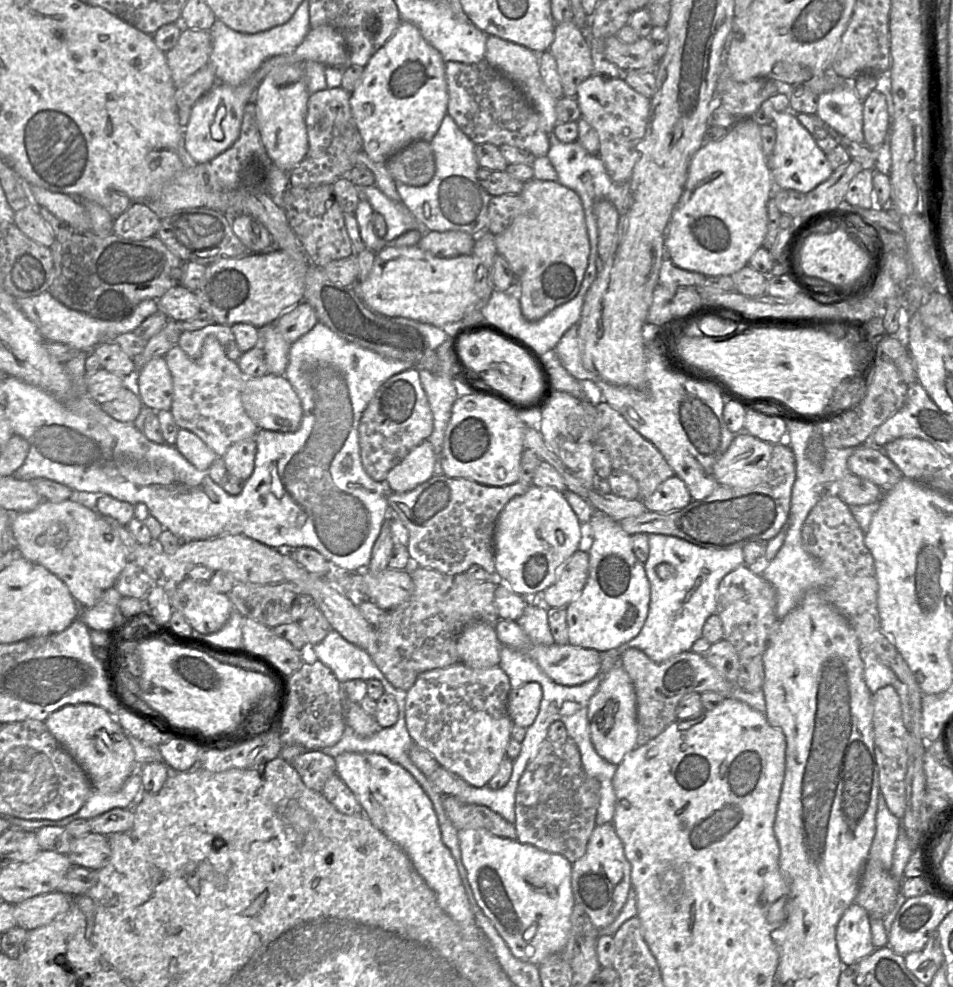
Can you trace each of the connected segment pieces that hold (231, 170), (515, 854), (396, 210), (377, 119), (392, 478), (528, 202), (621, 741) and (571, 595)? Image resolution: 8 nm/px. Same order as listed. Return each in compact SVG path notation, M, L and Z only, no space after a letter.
M249 102L243 114L240 135L235 143L211 161L193 166L198 177L202 177L207 192L250 192L273 197L276 205L282 206L282 198L290 185L288 173L279 169L269 158L262 143L257 123L255 103Z
M483 828L463 829L458 831L460 841L461 857L467 871L467 880L471 887L474 899L484 915L492 923L498 934L505 941L512 954L523 962L540 965L546 958L561 951L568 943L572 934L571 914L575 905L572 891L572 863L559 854L543 851L533 845L523 844L517 839L508 839L493 835Z
M375 186L357 188L360 191L361 199L366 199L374 212L384 217L387 225L387 233L383 237L385 241L393 241L409 230L427 232L402 200L400 202L390 200Z
M401 21L392 37L370 58L360 82L350 95L354 122L363 142L363 150L375 163L386 163L395 153L415 141L431 142L447 114L448 92L445 61L421 35L413 23Z
M425 440L387 474L385 484L389 492L405 493L426 482L434 475L436 456L432 444Z
M533 178L524 183L520 195L524 201L524 211L504 232L494 236L497 254L506 259L514 273L514 279L520 283L519 302L522 315L527 321L534 322L576 296L588 265L590 244L584 209L575 191L558 181Z
M622 665L613 667L601 682L588 705L588 722L593 746L603 759L619 765L637 747L638 724L636 694L633 683Z
M578 549L560 567L555 581L542 592L545 607L566 607L581 593L588 576L589 554Z

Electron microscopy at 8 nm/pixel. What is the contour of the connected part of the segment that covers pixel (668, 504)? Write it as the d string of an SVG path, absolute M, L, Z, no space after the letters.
M676 475L662 482L647 498L641 499L648 511L668 513L686 507L692 497L685 483Z

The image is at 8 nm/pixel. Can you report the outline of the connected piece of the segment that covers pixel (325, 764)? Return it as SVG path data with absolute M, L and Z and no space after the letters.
M309 750L290 762L303 783L317 792L322 792L327 779L336 774L335 759L322 750Z

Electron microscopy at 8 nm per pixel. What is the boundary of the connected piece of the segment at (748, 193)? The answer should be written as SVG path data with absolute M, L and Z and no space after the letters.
M753 117L737 119L725 137L704 143L692 157L683 193L667 225L666 255L677 267L705 276L731 276L741 270L762 247L768 229L767 204L775 188L762 150L760 125Z

